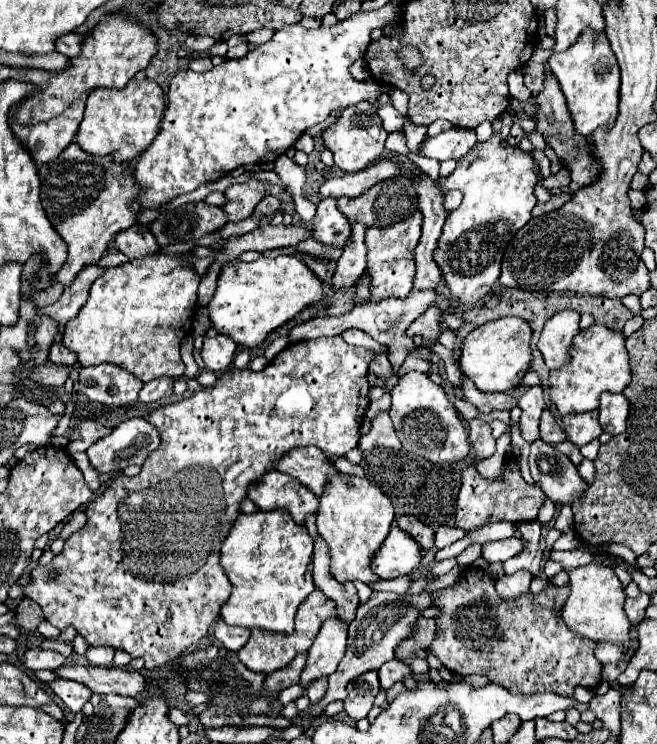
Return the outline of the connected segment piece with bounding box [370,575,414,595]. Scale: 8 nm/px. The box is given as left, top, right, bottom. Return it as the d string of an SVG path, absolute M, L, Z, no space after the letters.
M398 577L398 579L390 579L390 581L380 581L380 583L374 583L374 585L370 585L374 591L396 591L396 593L406 593L408 589L410 589L410 585L412 585L412 577Z

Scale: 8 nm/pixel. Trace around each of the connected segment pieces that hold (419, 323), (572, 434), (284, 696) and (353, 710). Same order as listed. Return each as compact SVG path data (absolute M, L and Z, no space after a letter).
M432 305L432 309L426 309L426 313L422 313L416 321L412 321L412 325L408 327L408 335L416 333L420 335L424 341L428 343L436 343L440 337L440 317L442 311L436 309L436 305Z
M596 411L570 413L562 421L564 421L564 431L568 433L568 439L578 447L590 443L592 439L598 439L602 433L600 423L596 421Z
M298 685L288 687L288 689L284 689L284 691L282 691L282 693L276 697L276 705L278 705L278 707L284 707L286 703L294 701L296 697L302 697L302 689L300 689Z
M370 671L354 681L348 683L348 697L344 701L344 711L348 713L350 719L360 721L368 715L368 711L374 705L374 697L378 695L380 685L378 685L378 673Z

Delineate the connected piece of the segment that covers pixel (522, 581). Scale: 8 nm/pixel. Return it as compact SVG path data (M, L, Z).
M518 571L514 575L504 575L502 579L496 581L496 591L502 599L514 599L528 591L530 581L532 581L532 577L526 571Z

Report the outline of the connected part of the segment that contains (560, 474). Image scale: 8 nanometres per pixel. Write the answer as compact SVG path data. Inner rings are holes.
M536 439L530 449L530 469L546 497L560 505L572 505L584 495L588 483L580 477L578 467L554 445Z

